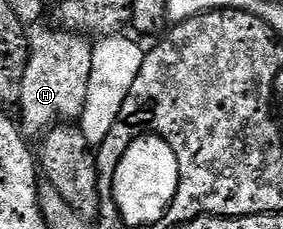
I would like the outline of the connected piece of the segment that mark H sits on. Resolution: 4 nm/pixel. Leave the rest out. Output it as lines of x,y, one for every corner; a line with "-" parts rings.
46,26
30,28
30,54
21,82
21,98
18,110
22,114
20,126
30,138
45,133
52,123
72,122
82,115
87,102
87,86
91,77
93,45
77,34
69,34
65,29
52,30

